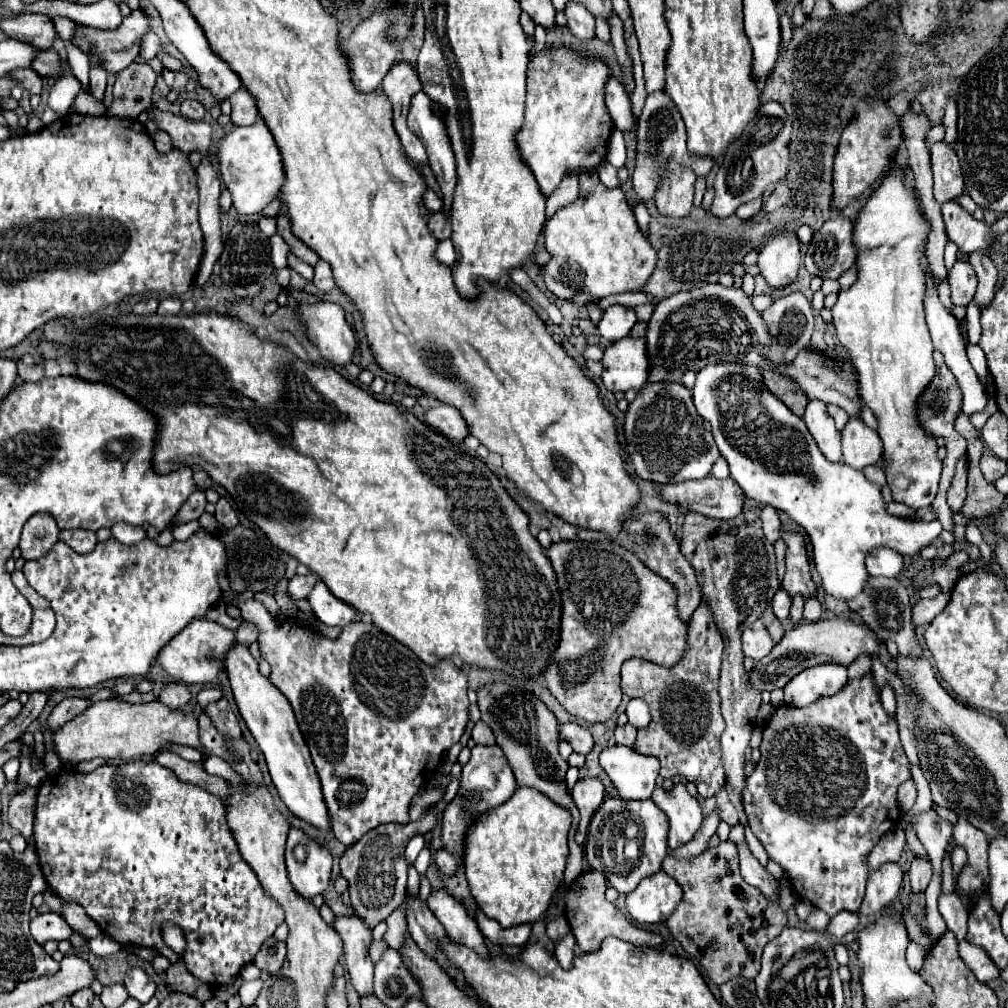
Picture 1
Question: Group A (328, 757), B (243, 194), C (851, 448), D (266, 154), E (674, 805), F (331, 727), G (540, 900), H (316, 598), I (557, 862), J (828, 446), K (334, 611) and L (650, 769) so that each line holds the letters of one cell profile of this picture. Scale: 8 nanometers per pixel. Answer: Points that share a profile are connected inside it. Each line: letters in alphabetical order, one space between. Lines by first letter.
A F
B D
C
E
G I
H K
J
L

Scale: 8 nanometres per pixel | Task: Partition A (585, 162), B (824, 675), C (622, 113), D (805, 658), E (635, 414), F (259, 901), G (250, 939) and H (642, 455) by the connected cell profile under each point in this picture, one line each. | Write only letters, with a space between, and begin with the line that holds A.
A
B
C
D
E H
F G

